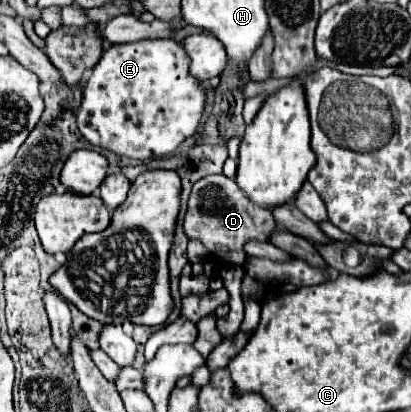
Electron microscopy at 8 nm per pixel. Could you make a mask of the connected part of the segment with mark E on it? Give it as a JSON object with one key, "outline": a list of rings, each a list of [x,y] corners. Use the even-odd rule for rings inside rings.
{"outline":[[[173,38],[109,46],[83,88],[77,124],[85,140],[137,160],[171,154],[195,134],[205,108],[203,82],[189,74],[189,64],[183,42]]]}

